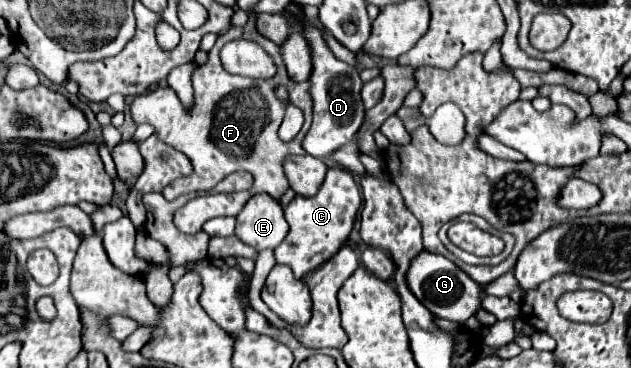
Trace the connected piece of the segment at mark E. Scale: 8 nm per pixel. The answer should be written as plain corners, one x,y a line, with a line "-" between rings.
270,196
250,198
236,218
236,236
258,252
278,248
286,232
288,222
284,220
282,206

